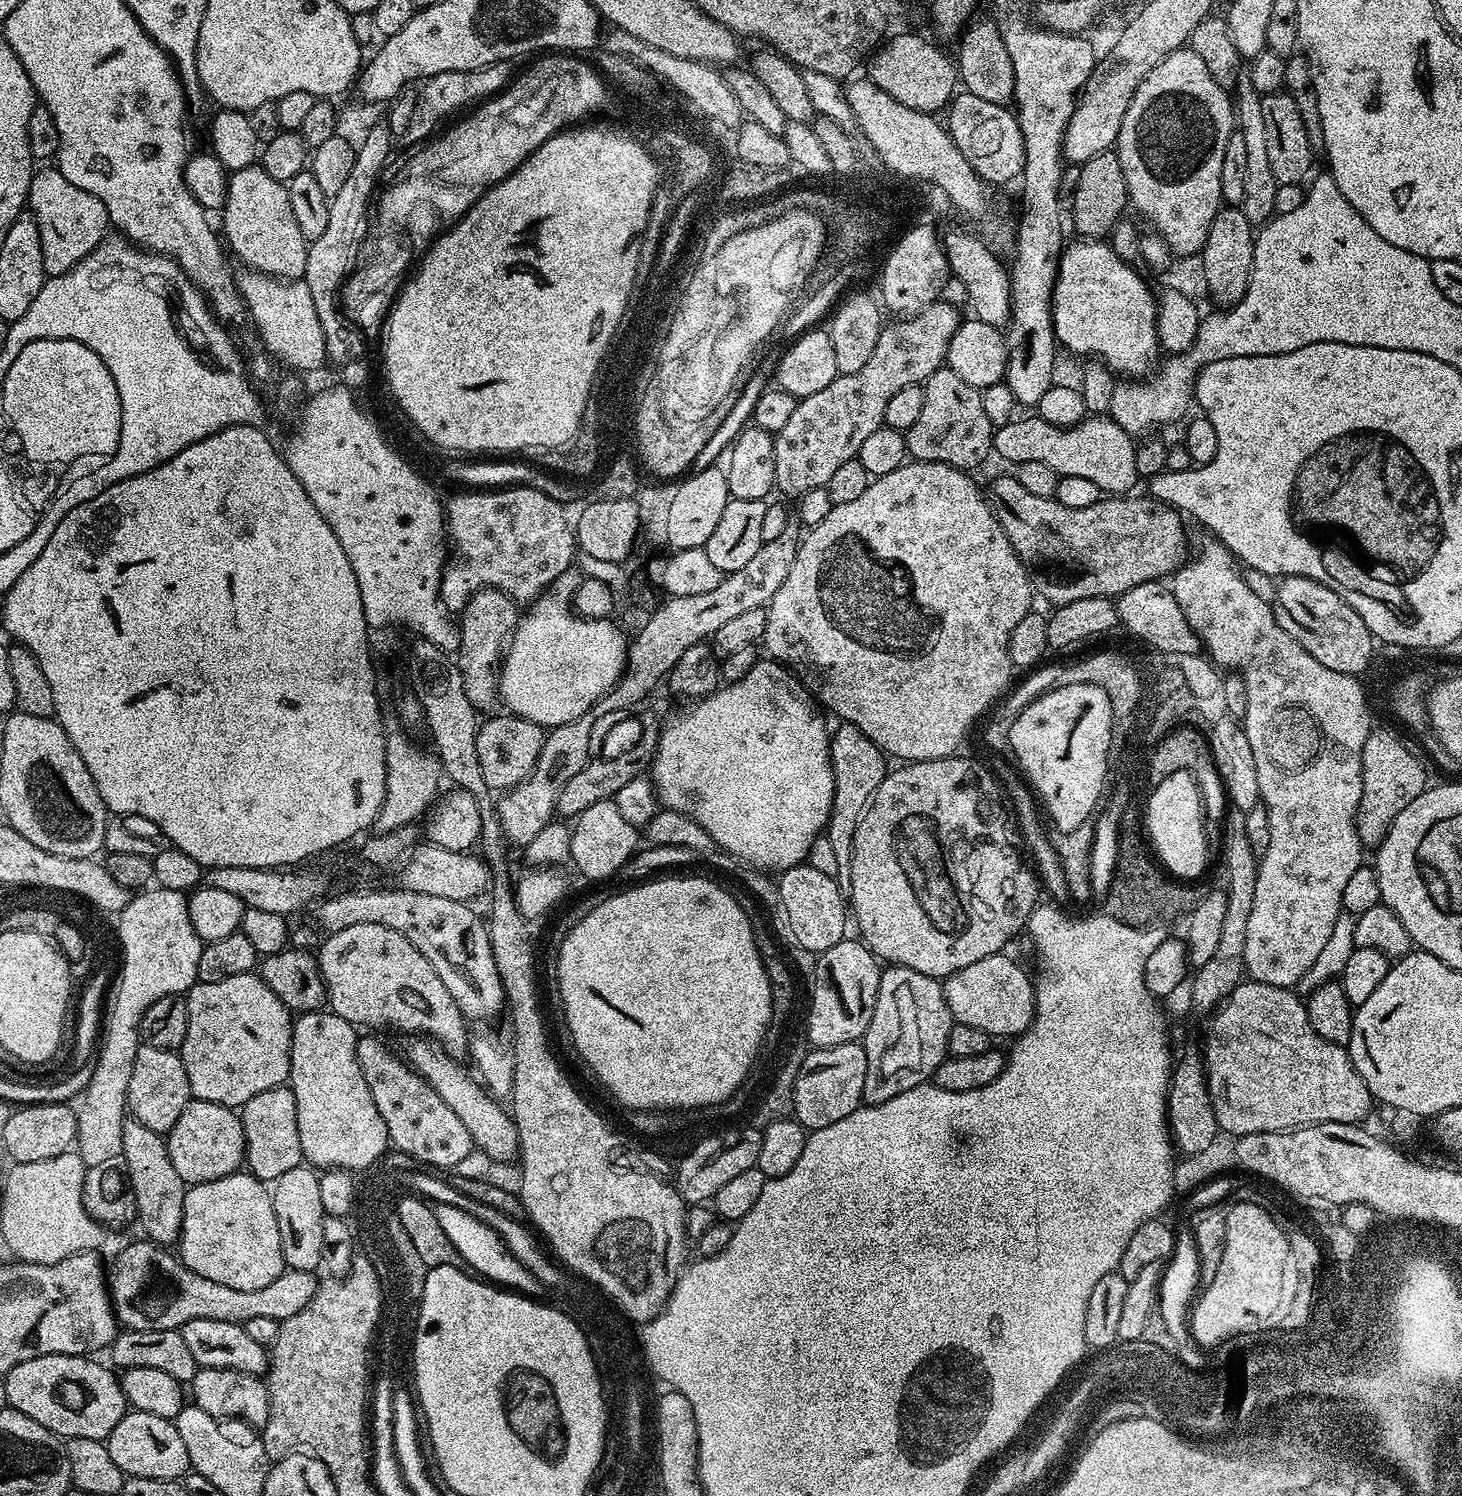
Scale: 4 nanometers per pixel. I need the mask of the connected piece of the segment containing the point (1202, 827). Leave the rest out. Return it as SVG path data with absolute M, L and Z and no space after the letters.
M1171 772L1155 781L1154 787L1149 794L1149 828L1146 835L1150 841L1150 847L1157 860L1171 875L1184 882L1195 881L1195 876L1200 876L1204 872L1204 867L1208 864L1208 851L1210 845L1206 831L1206 821L1204 819L1204 808L1200 805L1200 791L1196 785L1196 780L1188 772Z

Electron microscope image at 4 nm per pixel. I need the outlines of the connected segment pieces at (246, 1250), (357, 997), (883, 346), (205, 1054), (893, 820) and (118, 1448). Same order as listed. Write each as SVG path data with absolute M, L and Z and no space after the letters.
M247 1170L232 1172L214 1182L191 1185L184 1193L179 1248L180 1263L194 1270L194 1274L210 1278L210 1282L222 1282L222 1286L231 1286L234 1290L259 1290L261 1286L274 1282L286 1265L269 1185Z
M359 924L331 933L327 939L318 948L320 976L328 991L327 1007L338 1018L346 1018L353 1026L365 1024L368 1030L397 1028L427 1036L457 1058L469 1051L469 1025L450 998L450 990L434 974L434 966L398 930L381 924Z
M939 299L918 314L895 322L897 324L885 323L881 327L874 355L862 370L858 370L858 374L837 375L826 390L803 397L797 403L794 415L786 421L786 426L775 433L777 493L793 498L805 496L810 490L827 486L830 477L845 462L857 459L862 442L883 425L890 397L898 394L902 386L923 384L934 370L945 367L950 338L954 338L954 330L958 330L962 323L962 312Z
M250 971L246 974L234 974L234 978L226 978L222 982L197 982L188 989L186 999L186 1038L178 1055L182 1066L186 1066L186 1078L190 1078L190 1090L195 1099L224 1104L236 1110L250 1102L254 1094L279 1088L288 1080L294 1016L280 1001L278 994L274 994L274 990L266 986L259 974Z
M953 754L942 758L941 760L914 760L911 762L901 763L900 768L893 767L885 776L882 786L878 786L878 790L872 795L872 800L868 804L868 808L864 812L864 816L858 822L858 830L854 830L854 846L852 847L852 861L850 862L850 886L846 890L847 895L850 897L850 912L854 917L854 928L857 928L859 939L863 942L869 950L872 951L873 956L879 958L881 961L887 962L892 966L899 966L901 968L909 968L910 970L918 970L918 974L926 974L927 976L935 976L937 978L947 978L953 976L958 970L962 970L966 966L971 966L973 962L979 962L981 958L990 958L997 954L1003 953L1004 948L1011 942L1012 936L1016 936L1028 923L1028 917L1032 914L1032 909L1036 907L1038 903L1038 897L1036 897L1036 888L1038 892L1038 876L1034 871L1024 865L1024 856L1020 853L1022 849L1022 837L1016 827L1016 818L1010 806L1002 806L1002 808L1008 808L1007 810L1000 810L998 808L998 800L996 800L996 792L994 792L994 785L997 781L994 779L992 773L985 768L985 765L981 763L979 759L967 760L966 757L960 756L961 754Z
M129 1410L124 1413L122 1422L114 1426L108 1435L107 1446L110 1458L124 1471L125 1477L162 1478L163 1480L180 1480L189 1471L186 1445L178 1435L175 1423L154 1414Z

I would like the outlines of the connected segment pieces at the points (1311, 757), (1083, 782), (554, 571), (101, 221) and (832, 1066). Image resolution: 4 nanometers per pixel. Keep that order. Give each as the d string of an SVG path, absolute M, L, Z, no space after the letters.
M1204 534L1200 545L1195 545L1194 555L1183 566L1176 569L1170 580L1170 587L1178 606L1182 606L1182 614L1186 614L1186 622L1200 636L1203 651L1210 657L1212 664L1224 670L1235 670L1246 682L1246 714L1242 727L1249 739L1250 747L1254 752L1254 761L1258 772L1258 790L1260 800L1268 811L1270 818L1270 846L1266 854L1259 857L1257 881L1254 891L1254 906L1251 907L1250 918L1247 919L1246 948L1244 970L1248 980L1257 980L1259 984L1269 984L1279 988L1292 988L1299 985L1311 966L1318 959L1318 954L1326 947L1330 934L1334 931L1334 924L1342 913L1342 890L1346 890L1346 881L1353 876L1365 863L1366 849L1358 838L1356 829L1356 815L1358 802L1362 798L1362 746L1366 746L1366 738L1374 727L1372 712L1368 709L1368 696L1359 683L1357 677L1347 676L1338 670L1330 670L1330 666L1322 666L1314 654L1310 654L1282 626L1278 626L1275 614L1272 613L1272 604L1267 600L1258 598L1250 586L1246 586L1244 573L1238 567L1232 551L1211 534Z
M1062 686L1041 695L1017 714L1010 727L1007 747L1012 748L1015 763L1026 777L1042 808L1050 810L1063 830L1074 830L1084 820L1086 810L1093 805L1094 792L1099 789L1102 775L1102 754L1108 748L1108 700L1104 691L1093 686Z
M527 486L460 491L464 492L446 500L446 536L450 541L450 559L440 576L440 601L449 613L463 612L468 599L480 588L497 588L517 605L527 605L549 591L559 581L562 572L574 564L578 551L576 533L561 501L550 498L539 488Z
M59 167L41 168L44 168L41 172L40 169L33 171L27 207L36 220L38 234L42 238L44 275L61 276L66 274L66 270L82 262L86 254L90 254L106 239L110 221L106 206L98 198L94 198L94 194L86 194L86 190L74 186L70 178L61 174Z
M863 1043L812 1048L796 1075L792 1116L806 1130L847 1120L855 1108L861 1107L865 1086L866 1054Z

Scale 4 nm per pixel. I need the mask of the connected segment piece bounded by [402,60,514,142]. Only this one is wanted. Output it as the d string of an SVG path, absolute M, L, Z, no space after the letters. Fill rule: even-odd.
M503 60L485 68L446 70L446 74L429 76L427 80L423 81L421 88L424 89L421 90L420 96L415 97L416 109L410 118L408 127L402 133L403 139L420 140L419 142L427 141L437 131L436 123L439 120L444 120L447 116L452 115L452 117L455 117L457 114L463 113L465 110L471 109L485 100L490 100L493 96L503 92L513 79L514 71L512 72L512 67L513 65L509 61Z

